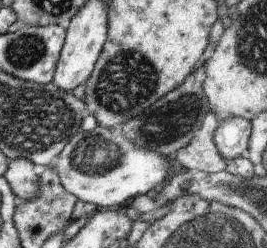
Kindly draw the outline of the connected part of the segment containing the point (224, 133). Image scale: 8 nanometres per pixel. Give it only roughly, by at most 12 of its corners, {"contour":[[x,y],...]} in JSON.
{"contour":[[218,121],[212,142],[224,161],[246,155],[249,121]]}

